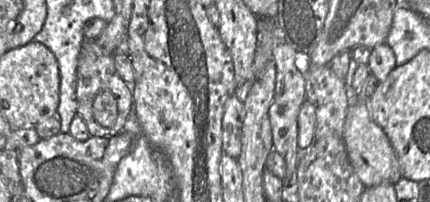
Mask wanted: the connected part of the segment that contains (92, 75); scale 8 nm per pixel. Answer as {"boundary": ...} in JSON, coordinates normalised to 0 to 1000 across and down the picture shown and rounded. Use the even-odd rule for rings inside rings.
{"boundary":[[[195,193],[181,277],[179,396],[177,396],[177,495],[179,569],[198,604],[209,673],[253,678],[272,668],[286,644],[293,589],[309,515],[307,426],[291,411],[277,376],[265,312],[265,267],[244,257],[219,198]],[[251,446],[263,465],[272,505],[272,579],[265,619],[240,629],[230,619],[216,579],[216,505],[230,450]]]}

